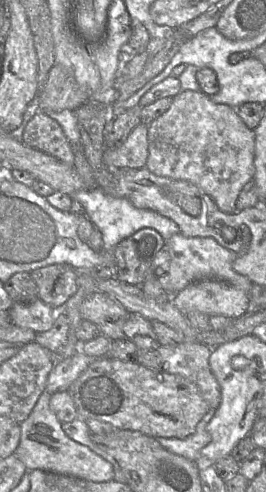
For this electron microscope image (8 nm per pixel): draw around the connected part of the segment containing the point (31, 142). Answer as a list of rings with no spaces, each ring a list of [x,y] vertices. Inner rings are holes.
[[[39,111],[29,120],[21,141],[28,147],[74,166],[74,147],[59,123],[45,112]]]

